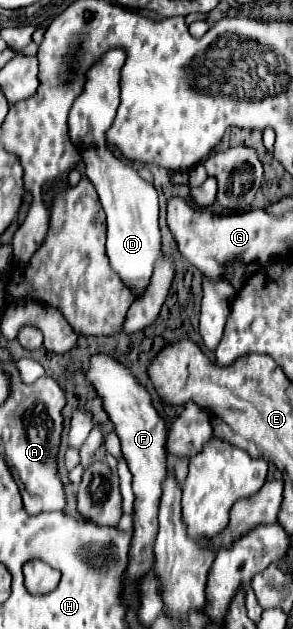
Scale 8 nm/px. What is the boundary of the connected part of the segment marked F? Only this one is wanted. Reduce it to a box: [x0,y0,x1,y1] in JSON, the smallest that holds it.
[84,353,166,607]

